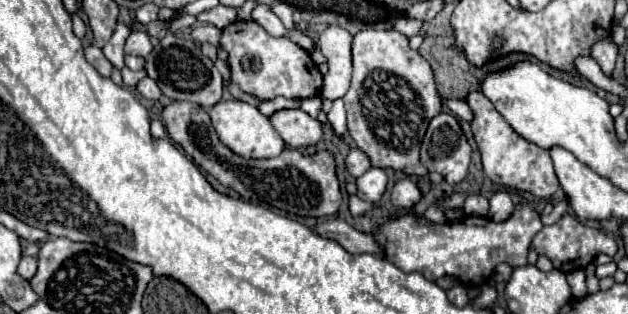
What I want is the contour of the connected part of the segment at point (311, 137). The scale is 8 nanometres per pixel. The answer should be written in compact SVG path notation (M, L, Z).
M278 110L270 116L270 122L290 148L316 146L322 140L322 124L304 110Z

